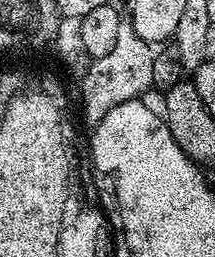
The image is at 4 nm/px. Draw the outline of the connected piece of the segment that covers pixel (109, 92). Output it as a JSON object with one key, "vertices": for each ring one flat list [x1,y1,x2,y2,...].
{"vertices":[[121,17,112,50,105,57,93,59,86,76,78,82,84,116,89,121,89,125,95,126,106,116,107,112,110,112,111,108,143,97,143,93,154,86,154,55,155,51,151,43,145,41,134,31,131,17]]}

